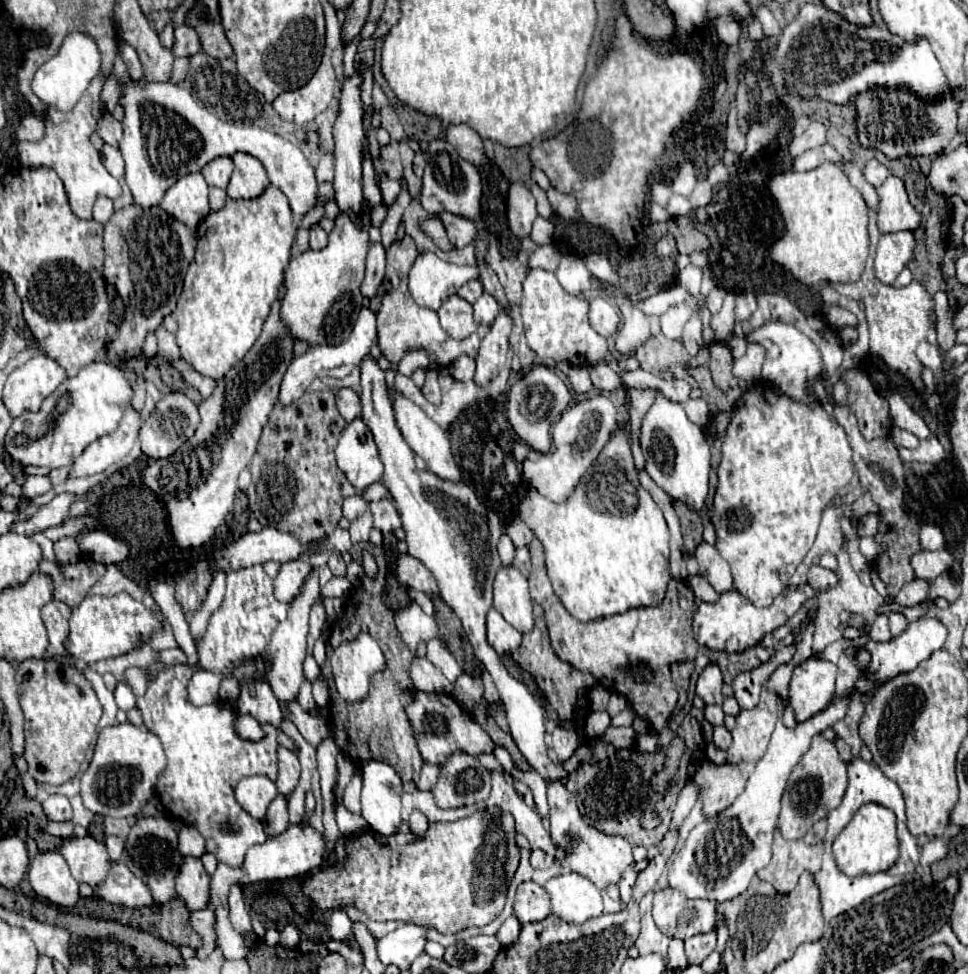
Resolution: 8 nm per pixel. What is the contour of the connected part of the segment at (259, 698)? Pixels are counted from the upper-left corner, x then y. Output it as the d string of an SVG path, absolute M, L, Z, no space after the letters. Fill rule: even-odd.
M245 682L241 686L237 710L241 714L251 714L259 722L269 722L273 726L279 726L283 720L279 700L275 700L275 694L267 682Z

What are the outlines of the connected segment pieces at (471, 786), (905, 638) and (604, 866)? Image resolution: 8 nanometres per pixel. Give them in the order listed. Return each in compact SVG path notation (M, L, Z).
M453 754L439 776L433 790L435 802L441 808L473 806L489 798L491 774L481 766L475 756Z
M923 616L915 622L911 622L903 634L899 634L897 638L891 638L887 642L869 642L865 646L865 650L869 652L871 660L865 668L863 674L859 674L859 678L855 680L855 690L865 696L867 692L875 690L877 686L881 686L883 682L887 682L889 678L897 676L897 674L903 674L903 672L911 672L919 666L921 660L929 658L929 654L933 654L935 650L941 650L943 644L945 644L945 638L947 638L947 630L945 626L937 620L937 618L929 618L929 616Z
M549 782L549 816L551 816L551 842L555 846L559 846L561 850L565 850L565 862L563 866L567 866L569 870L587 876L589 880L593 880L601 890L607 888L609 884L617 884L625 872L627 866L635 864L633 854L631 854L631 844L621 838L621 836L609 836L593 826L587 826L585 820L579 814L577 808L577 800L575 796L561 784L561 782Z

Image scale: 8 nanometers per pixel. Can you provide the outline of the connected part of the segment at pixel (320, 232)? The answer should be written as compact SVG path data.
M315 224L311 228L311 240L309 240L309 244L311 244L313 250L321 250L321 248L327 246L327 232L319 224Z

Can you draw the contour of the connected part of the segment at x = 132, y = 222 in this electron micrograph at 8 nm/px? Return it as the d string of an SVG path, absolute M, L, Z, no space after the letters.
M131 204L115 212L105 224L105 280L113 284L125 302L125 320L119 334L107 346L107 360L123 366L125 358L141 354L147 332L153 332L163 318L175 310L175 286L181 286L183 274L195 254L195 230L171 218L165 210L141 210Z

